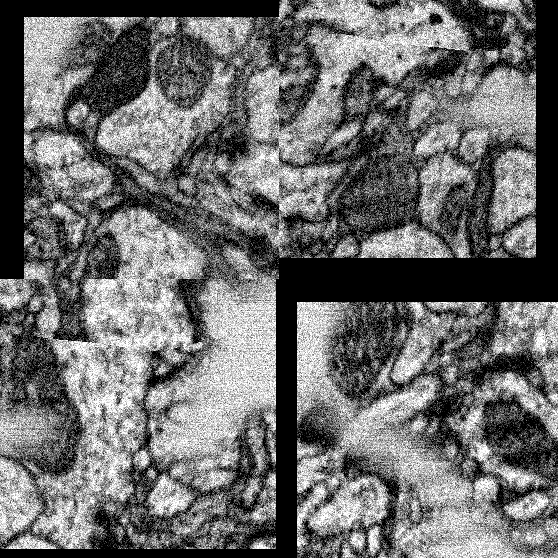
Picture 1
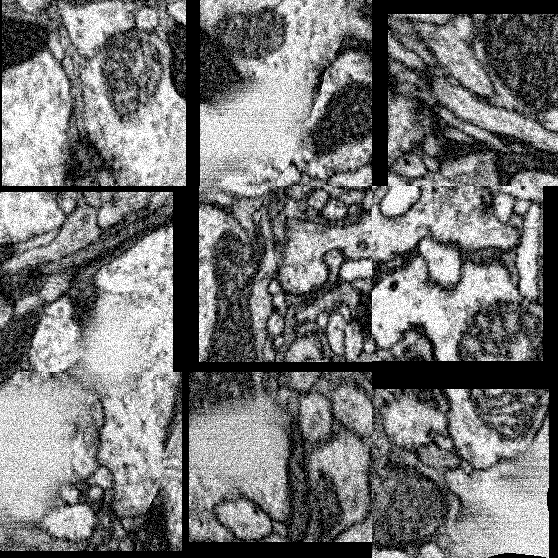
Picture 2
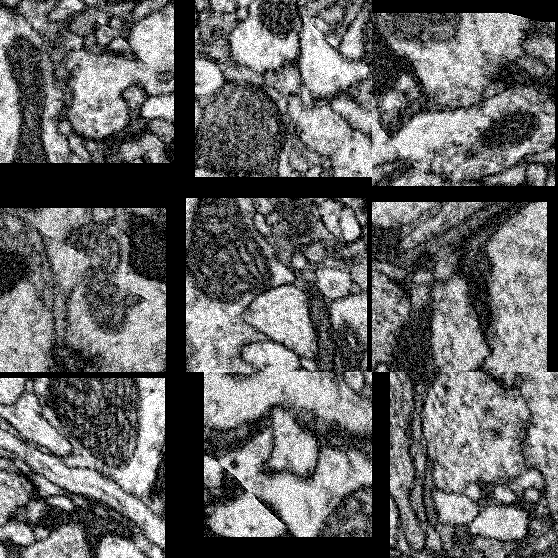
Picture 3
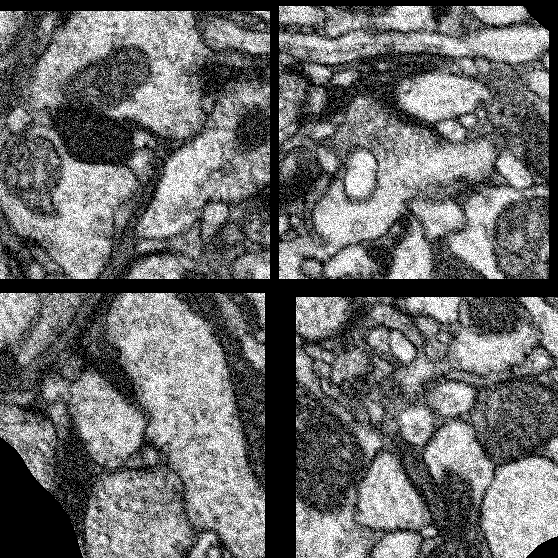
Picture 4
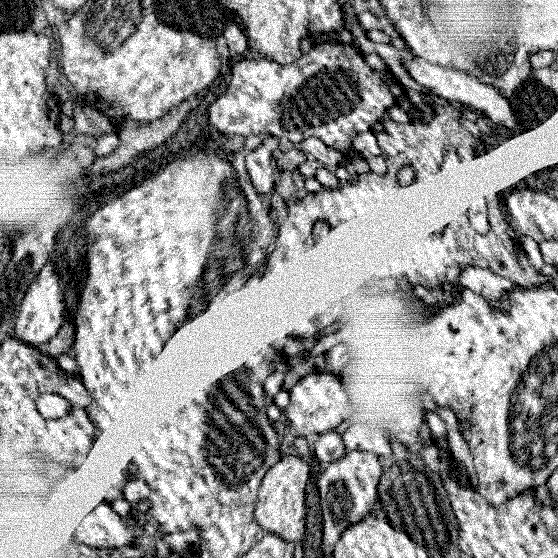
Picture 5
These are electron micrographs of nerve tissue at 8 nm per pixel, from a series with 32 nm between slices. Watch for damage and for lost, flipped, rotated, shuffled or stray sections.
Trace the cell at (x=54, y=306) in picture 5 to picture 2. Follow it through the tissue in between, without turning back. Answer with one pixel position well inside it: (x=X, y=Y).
(x=57, y=346)

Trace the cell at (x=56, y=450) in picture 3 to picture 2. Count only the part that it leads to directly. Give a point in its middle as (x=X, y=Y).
(x=451, y=44)

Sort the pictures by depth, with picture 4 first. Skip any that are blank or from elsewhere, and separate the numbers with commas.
4, 3, 2, 1, 5

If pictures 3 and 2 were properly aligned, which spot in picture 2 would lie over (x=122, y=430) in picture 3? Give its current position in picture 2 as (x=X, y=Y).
(x=550, y=76)

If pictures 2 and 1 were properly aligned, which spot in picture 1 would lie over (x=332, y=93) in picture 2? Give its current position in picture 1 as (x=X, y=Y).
(x=534, y=415)

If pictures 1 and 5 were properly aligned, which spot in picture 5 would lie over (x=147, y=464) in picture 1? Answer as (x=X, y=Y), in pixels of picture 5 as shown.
(x=125, y=495)

